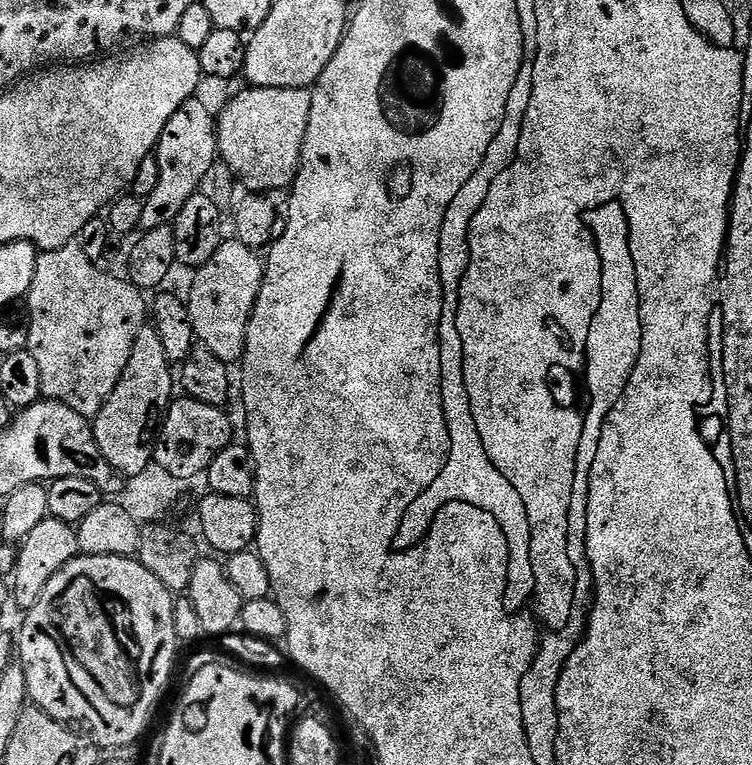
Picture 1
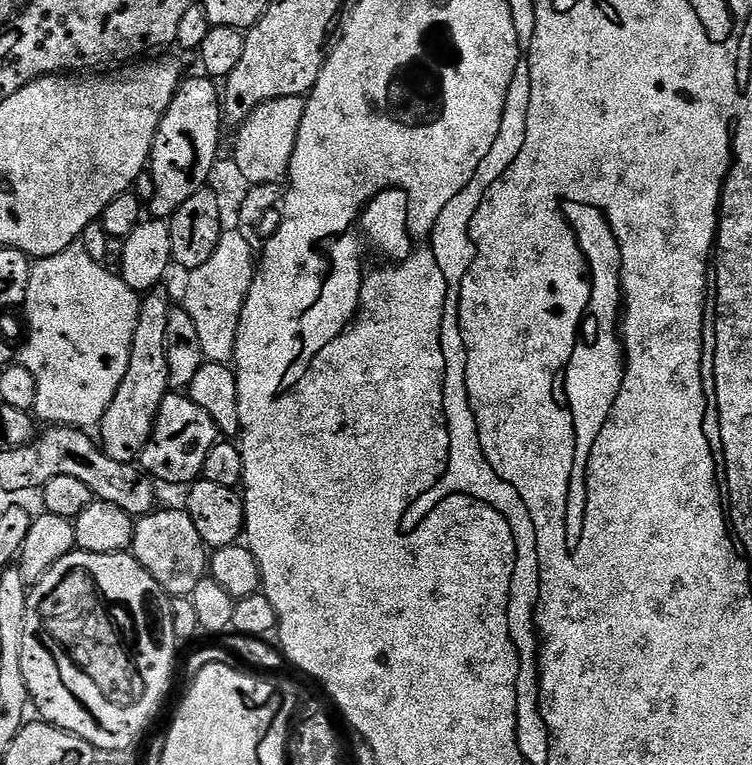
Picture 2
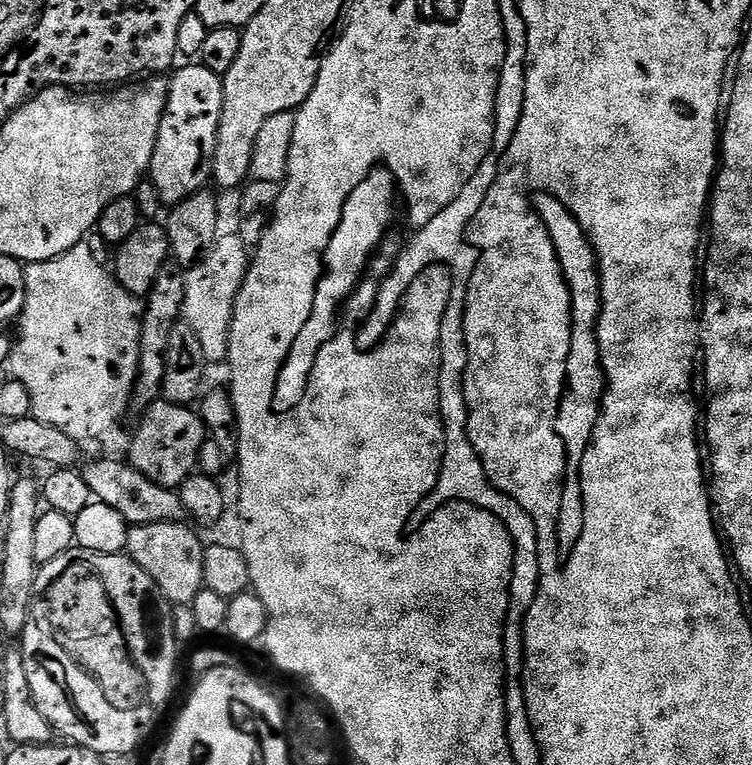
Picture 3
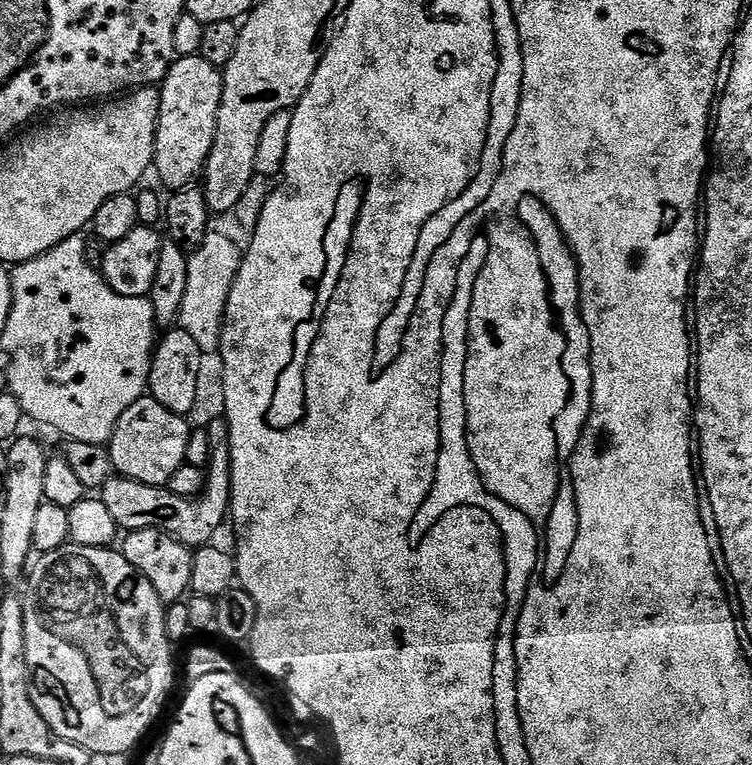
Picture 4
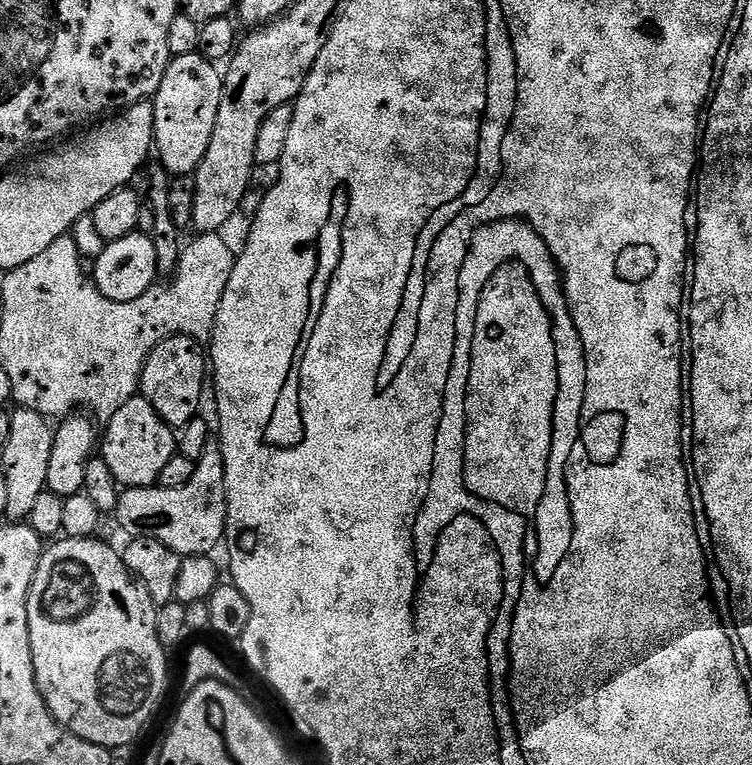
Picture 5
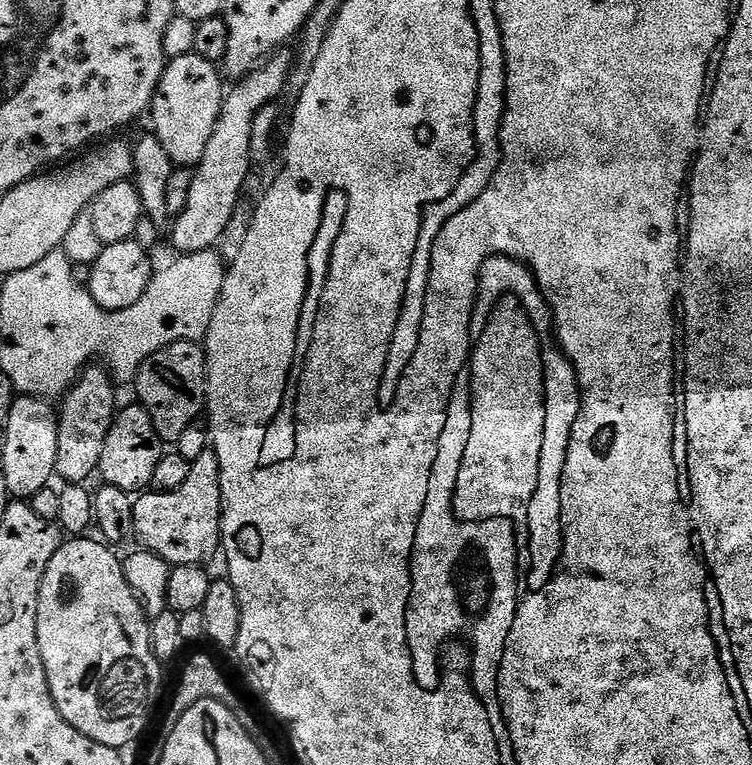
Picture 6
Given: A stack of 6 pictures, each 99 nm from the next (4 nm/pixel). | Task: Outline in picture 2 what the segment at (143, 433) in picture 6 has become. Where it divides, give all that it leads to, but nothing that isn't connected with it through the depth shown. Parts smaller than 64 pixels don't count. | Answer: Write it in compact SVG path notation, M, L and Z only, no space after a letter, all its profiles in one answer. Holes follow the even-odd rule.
M187 394L165 396L156 415L152 437L146 442L138 461L139 467L159 483L178 483L191 485L201 479L206 454L218 442L214 418L195 404Z

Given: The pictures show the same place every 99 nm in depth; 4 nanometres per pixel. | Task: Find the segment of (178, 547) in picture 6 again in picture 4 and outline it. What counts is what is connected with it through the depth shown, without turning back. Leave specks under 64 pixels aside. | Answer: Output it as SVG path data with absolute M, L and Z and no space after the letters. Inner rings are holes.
M223 419L212 420L206 425L210 438L212 457L206 469L204 488L199 496L187 500L178 494L169 492L167 487L155 488L142 482L128 480L125 476L116 474L99 489L99 499L104 501L106 510L114 517L117 529L129 533L152 528L180 540L188 549L195 550L211 545L212 540L230 516L232 503L232 455L230 454L230 430Z

